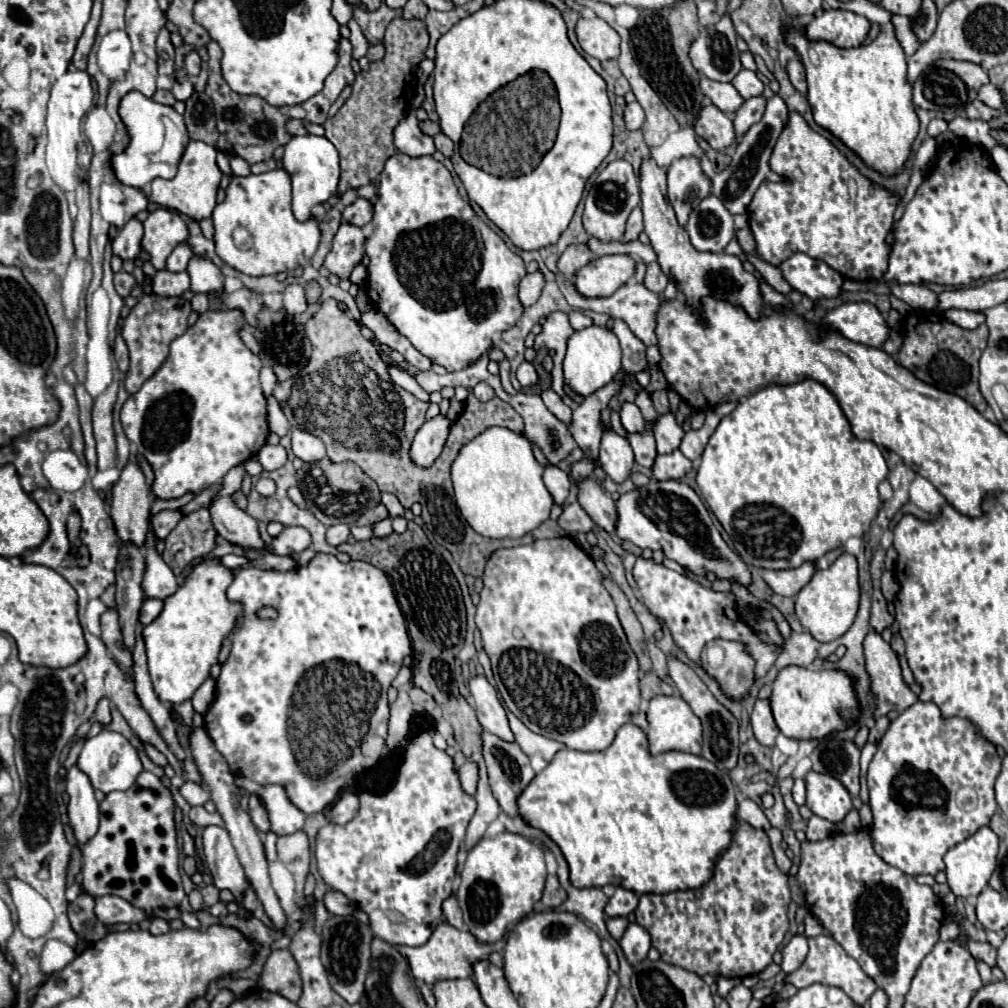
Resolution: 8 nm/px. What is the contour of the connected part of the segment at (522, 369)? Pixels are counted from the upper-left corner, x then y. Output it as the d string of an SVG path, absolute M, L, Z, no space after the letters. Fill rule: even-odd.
M522 362L522 364L518 366L516 378L520 380L522 386L532 386L532 384L538 382L538 374L536 374L536 370L534 370L534 366L532 366L530 362Z

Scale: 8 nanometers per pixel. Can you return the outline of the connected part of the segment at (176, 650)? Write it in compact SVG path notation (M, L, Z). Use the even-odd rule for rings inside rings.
M208 560L196 566L184 580L180 590L164 600L162 614L144 626L144 644L152 686L160 702L182 704L192 698L196 688L210 676L212 664L218 662L224 636L234 628L242 608L226 598L226 588L232 582L232 570Z

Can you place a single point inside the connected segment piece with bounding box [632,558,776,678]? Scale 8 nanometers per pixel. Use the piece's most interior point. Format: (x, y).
(695, 614)

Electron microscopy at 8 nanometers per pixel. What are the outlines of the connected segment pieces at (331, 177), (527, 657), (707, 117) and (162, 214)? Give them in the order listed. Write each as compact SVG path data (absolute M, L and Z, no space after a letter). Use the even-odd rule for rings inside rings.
M294 136L286 146L284 146L284 170L290 174L292 180L292 212L296 220L306 222L314 218L314 210L320 208L324 202L328 202L330 196L336 194L338 190L338 180L340 180L340 164L338 164L338 150L334 144L324 138L324 136Z
M568 536L552 538L552 540L534 540L532 544L526 544L526 546L496 550L486 564L482 580L484 580L484 588L482 588L480 604L478 604L478 612L476 612L476 626L482 632L484 652L488 654L490 662L492 662L494 676L496 676L498 684L502 684L506 688L504 690L506 694L502 694L502 696L504 696L510 712L516 714L532 732L546 736L546 738L552 738L556 742L562 742L572 750L582 750L582 752L606 750L614 742L618 728L622 724L630 722L630 716L636 710L640 710L640 688L638 688L640 668L638 668L638 660L636 660L636 656L634 656L634 652L632 652L632 648L630 648L630 644L622 632L614 602L602 586L602 574L596 570L592 558Z
M704 102L696 120L694 120L696 136L704 138L714 150L724 150L736 144L736 134L732 126L732 118L718 110L712 102Z
M158 208L150 212L144 222L144 238L142 248L150 254L150 262L156 270L166 266L166 258L170 252L190 238L188 224L184 218L168 208Z

